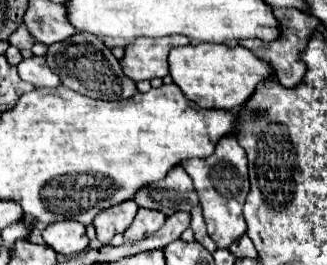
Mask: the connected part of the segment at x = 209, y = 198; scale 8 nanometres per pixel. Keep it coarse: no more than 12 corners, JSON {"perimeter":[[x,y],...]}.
{"perimeter":[[234,135],[182,163],[208,235],[230,247],[246,233],[246,151]]}

